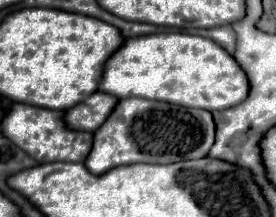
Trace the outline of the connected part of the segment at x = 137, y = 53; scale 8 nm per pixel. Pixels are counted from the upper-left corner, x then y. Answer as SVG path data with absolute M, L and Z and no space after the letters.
M152 33L148 37L128 37L104 63L98 91L116 99L144 97L188 105L198 109L228 109L248 95L248 77L242 67L218 43L188 33Z

